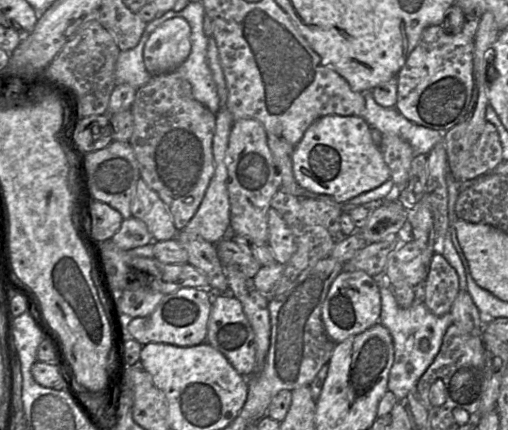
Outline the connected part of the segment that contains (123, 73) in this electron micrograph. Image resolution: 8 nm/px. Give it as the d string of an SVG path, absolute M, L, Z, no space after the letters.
M156 28L144 30L139 43L133 49L120 52L115 67L117 84L129 84L135 89L139 89L149 82L152 75L145 67L143 49L151 33Z

